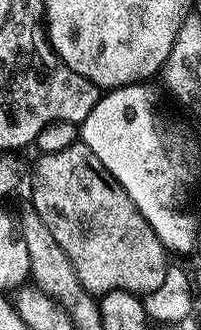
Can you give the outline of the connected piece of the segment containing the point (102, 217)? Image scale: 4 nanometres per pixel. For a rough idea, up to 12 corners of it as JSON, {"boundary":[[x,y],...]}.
{"boundary":[[83,142],[30,207],[99,298],[153,292],[164,243]]}

